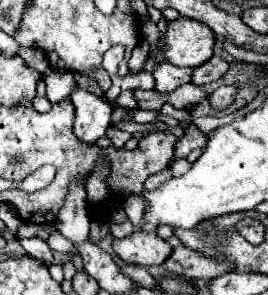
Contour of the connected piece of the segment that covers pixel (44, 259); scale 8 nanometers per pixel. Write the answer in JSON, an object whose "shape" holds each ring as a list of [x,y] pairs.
{"shape":[[[31,237],[31,239],[21,239],[19,241],[21,243],[21,247],[27,251],[27,255],[33,255],[37,261],[41,261],[43,265],[51,265],[53,263],[53,253],[51,253],[51,249],[49,249],[49,245],[43,241],[43,239],[39,239],[39,237]]]}

